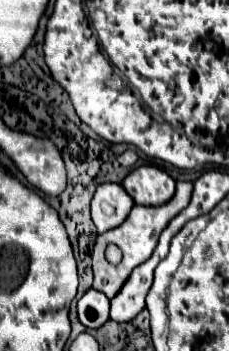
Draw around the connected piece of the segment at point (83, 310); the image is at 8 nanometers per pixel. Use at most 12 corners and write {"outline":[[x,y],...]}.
{"outline":[[89,288],[77,302],[79,320],[97,328],[109,320],[109,298]]}

